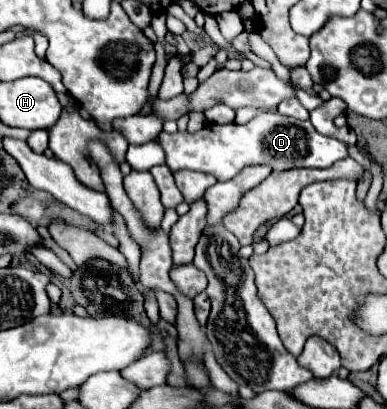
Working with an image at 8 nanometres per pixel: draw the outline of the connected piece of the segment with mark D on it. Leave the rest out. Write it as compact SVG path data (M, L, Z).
M259 111L257 117L251 119L247 125L235 125L235 123L217 125L217 123L209 123L197 133L173 133L173 135L161 131L157 135L157 141L165 151L165 163L167 163L167 167L171 171L179 171L179 169L203 171L203 173L215 175L217 181L227 181L233 175L237 175L243 167L257 165L257 163L271 165L273 171L285 171L285 169L293 169L293 167L321 167L321 169L325 169L325 167L331 167L335 161L341 161L341 159L349 157L347 143L317 133L315 127L311 125L311 121L285 117L285 115L281 115L277 111Z

